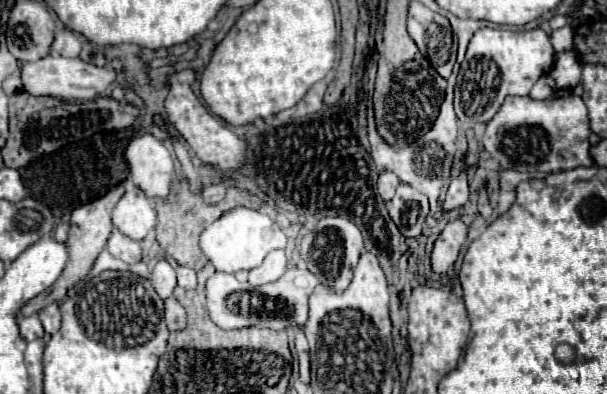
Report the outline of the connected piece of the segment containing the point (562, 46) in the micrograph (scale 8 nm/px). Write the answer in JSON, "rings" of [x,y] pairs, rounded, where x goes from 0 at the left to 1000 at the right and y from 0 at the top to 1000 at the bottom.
{"rings":[[[939,61],[909,81],[906,102],[909,102],[909,117],[913,117],[916,132],[942,127],[942,71],[939,71]]]}

